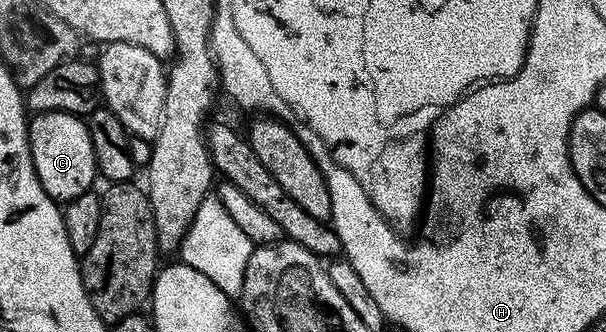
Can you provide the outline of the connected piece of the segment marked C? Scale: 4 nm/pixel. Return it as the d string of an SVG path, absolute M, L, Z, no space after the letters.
M38 112L29 120L29 149L31 150L31 162L35 166L35 174L47 190L52 200L68 202L79 198L79 194L90 191L94 187L93 179L98 179L97 163L95 162L95 150L91 146L91 134L89 125L76 112Z

